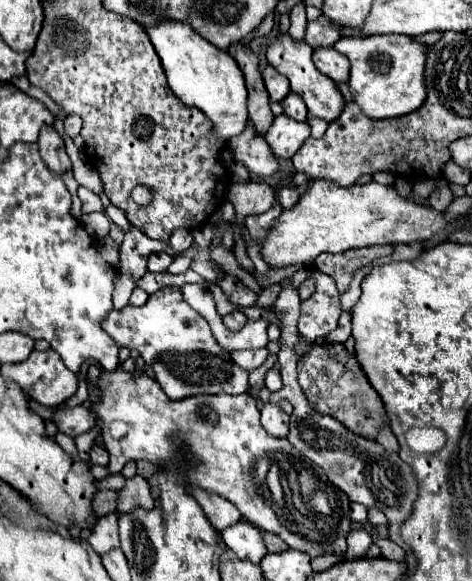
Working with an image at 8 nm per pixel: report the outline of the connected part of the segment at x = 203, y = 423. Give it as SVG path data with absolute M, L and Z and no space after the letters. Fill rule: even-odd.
M120 367L114 373L102 371L98 385L102 387L102 401L96 405L96 415L102 421L102 439L110 453L108 473L120 475L122 467L132 459L146 459L154 465L166 465L174 459L174 449L170 447L170 433L182 433L190 451L194 451L196 467L190 471L190 483L194 487L202 487L214 493L220 493L228 501L232 501L240 513L260 531L268 531L278 535L288 547L296 551L308 553L312 559L318 555L344 555L348 549L348 535L352 531L350 517L350 499L330 483L328 475L316 463L310 463L306 455L290 445L288 439L272 437L260 423L260 411L250 393L240 395L194 395L188 399L174 401L170 399L162 387L158 387L156 379L148 375L140 375L132 379L132 373L122 371ZM270 453L286 453L286 457L270 457ZM270 463L276 463L280 469L280 485L282 485L282 501L276 501L270 493L266 475L262 481L256 479L256 469L268 469Z

